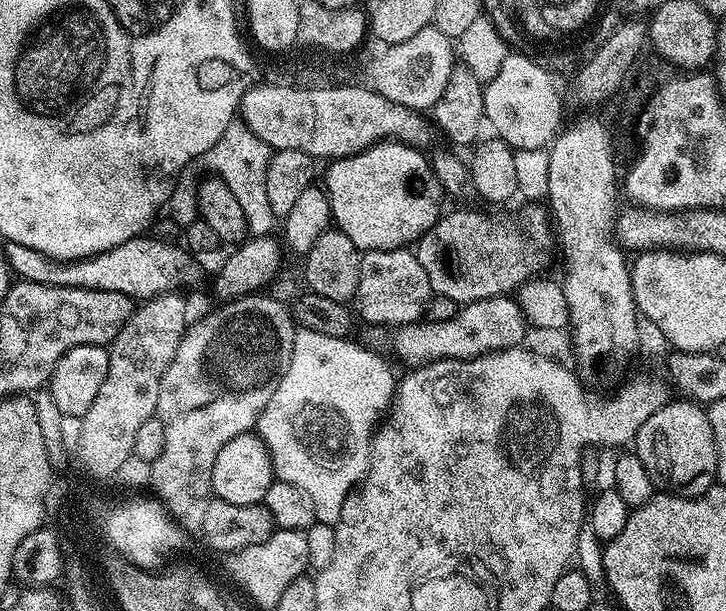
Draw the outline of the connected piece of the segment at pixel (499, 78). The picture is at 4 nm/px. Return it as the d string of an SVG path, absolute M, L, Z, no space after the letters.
M512 55L504 56L500 69L492 81L487 81L484 90L484 115L495 135L508 143L513 150L538 151L547 149L556 139L562 128L562 117L557 113L557 94L555 82L551 81L546 73L540 71L540 67L531 62L530 57L521 56L515 59Z

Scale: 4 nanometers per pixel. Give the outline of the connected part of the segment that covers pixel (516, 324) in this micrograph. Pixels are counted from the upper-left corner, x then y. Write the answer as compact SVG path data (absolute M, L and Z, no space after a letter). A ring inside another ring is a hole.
M511 295L465 303L449 320L416 323L403 325L396 336L396 348L401 358L412 364L408 366L423 366L435 360L472 360L487 352L501 352L504 348L523 345L524 335L530 332L529 322L518 300Z

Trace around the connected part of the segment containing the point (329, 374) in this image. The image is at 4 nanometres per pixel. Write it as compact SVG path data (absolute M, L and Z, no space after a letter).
M300 328L296 332L296 337L290 340L292 345L292 366L286 370L286 374L278 382L278 386L274 390L274 394L270 394L270 402L266 402L266 406L262 410L259 420L256 422L255 431L260 432L263 447L268 449L268 454L272 458L272 471L275 479L285 480L294 486L298 486L298 490L302 490L310 498L310 502L314 506L314 514L317 521L322 525L335 526L340 520L342 514L342 502L346 502L346 498L354 491L354 489L363 481L364 476L368 473L368 459L372 456L372 445L374 437L372 437L372 427L376 424L376 419L380 416L380 411L387 404L391 405L394 400L394 393L398 383L397 377L392 377L392 372L388 369L386 361L382 360L376 353L370 352L366 348L355 344L355 339L349 338L330 338L323 331L315 332L312 328Z

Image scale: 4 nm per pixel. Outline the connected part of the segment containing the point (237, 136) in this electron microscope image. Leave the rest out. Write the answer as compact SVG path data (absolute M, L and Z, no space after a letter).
M233 126L224 131L224 137L212 148L210 159L216 163L215 171L230 186L242 214L246 216L248 231L253 237L267 236L271 228L278 224L278 217L270 210L266 199L266 166L270 162L273 149L258 139L253 132L243 126Z

